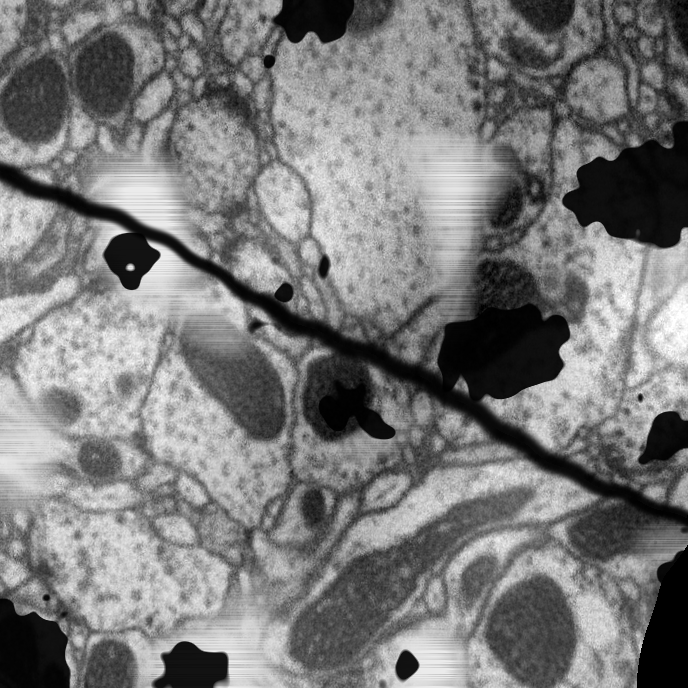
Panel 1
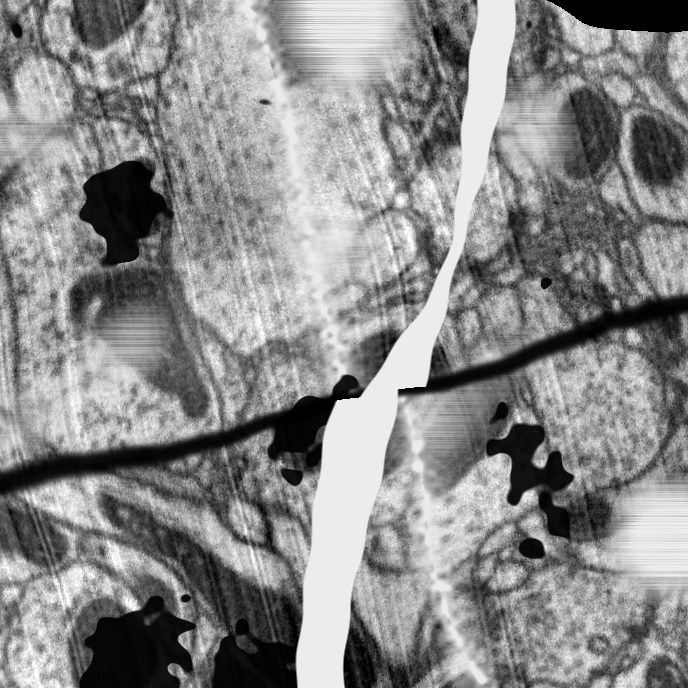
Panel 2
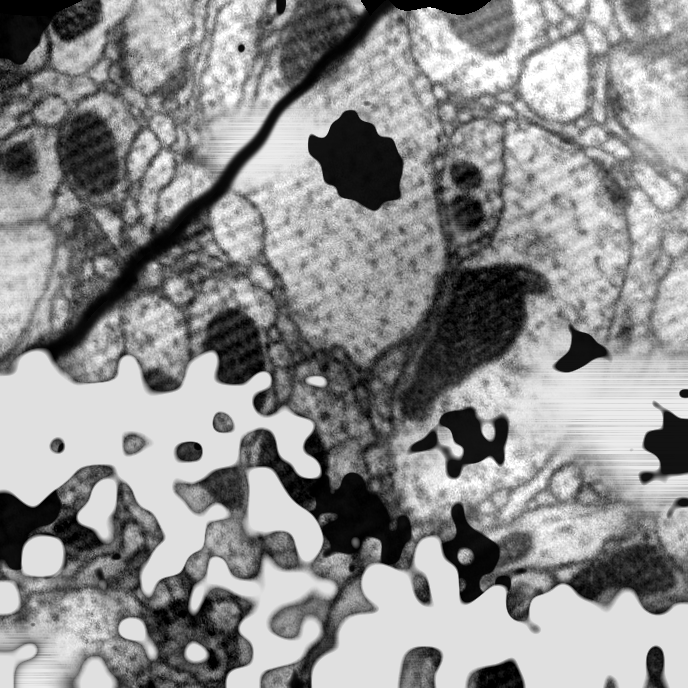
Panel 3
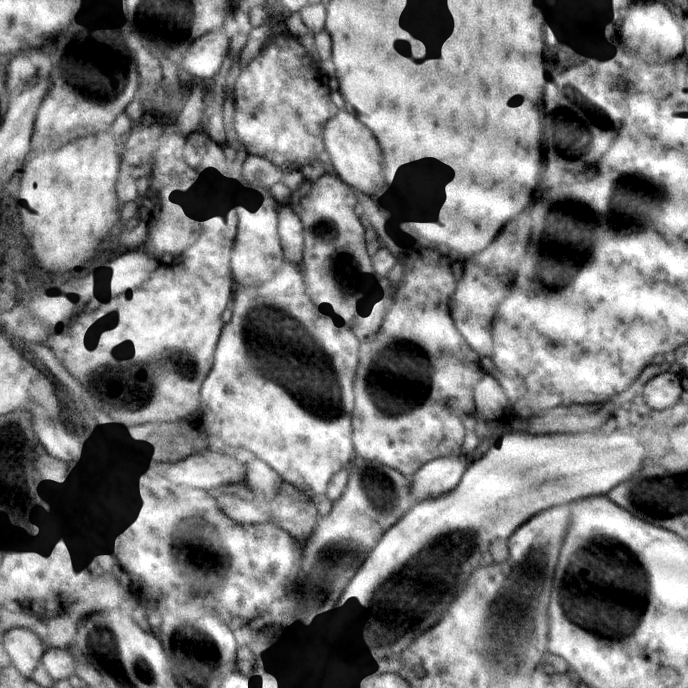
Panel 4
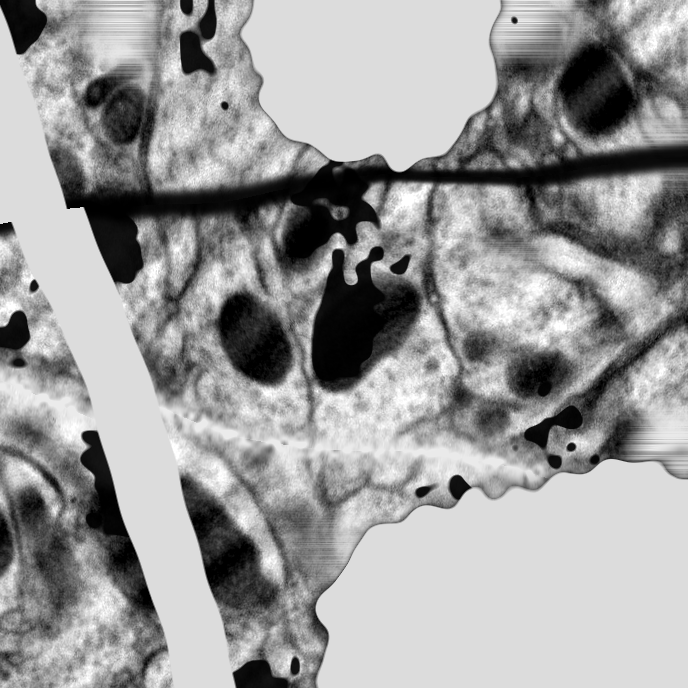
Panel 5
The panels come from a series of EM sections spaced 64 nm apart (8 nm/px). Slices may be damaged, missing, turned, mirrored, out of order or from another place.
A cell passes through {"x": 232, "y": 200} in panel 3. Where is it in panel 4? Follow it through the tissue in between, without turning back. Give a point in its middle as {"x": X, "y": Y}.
{"x": 359, "y": 163}

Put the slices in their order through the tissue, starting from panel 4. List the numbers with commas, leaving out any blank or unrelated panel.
4, 5, 1, 2, 3

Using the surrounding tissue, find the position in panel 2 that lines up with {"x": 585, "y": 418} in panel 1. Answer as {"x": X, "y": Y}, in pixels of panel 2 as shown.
{"x": 48, "y": 440}

